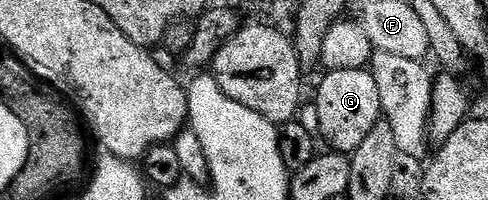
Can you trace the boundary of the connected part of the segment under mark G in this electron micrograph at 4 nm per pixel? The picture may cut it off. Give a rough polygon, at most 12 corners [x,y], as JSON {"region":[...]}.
{"region":[[364,68],[326,71],[320,139],[352,154],[382,119]]}

